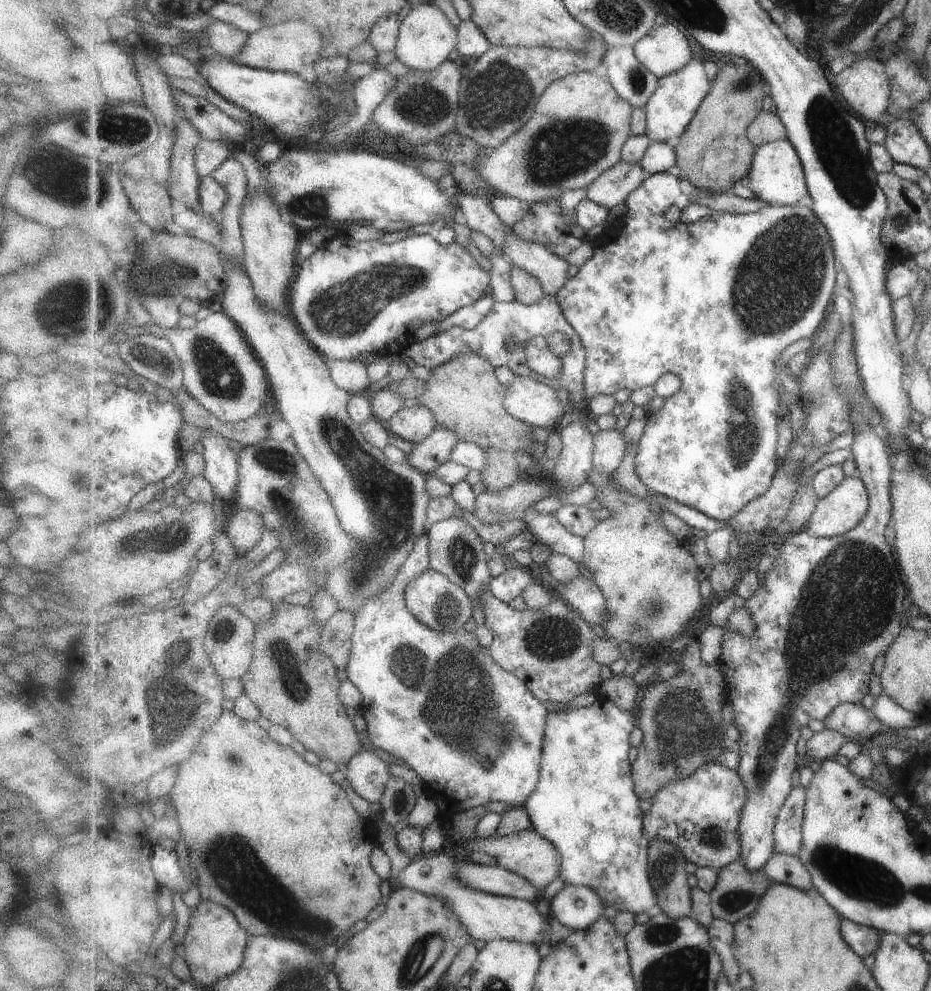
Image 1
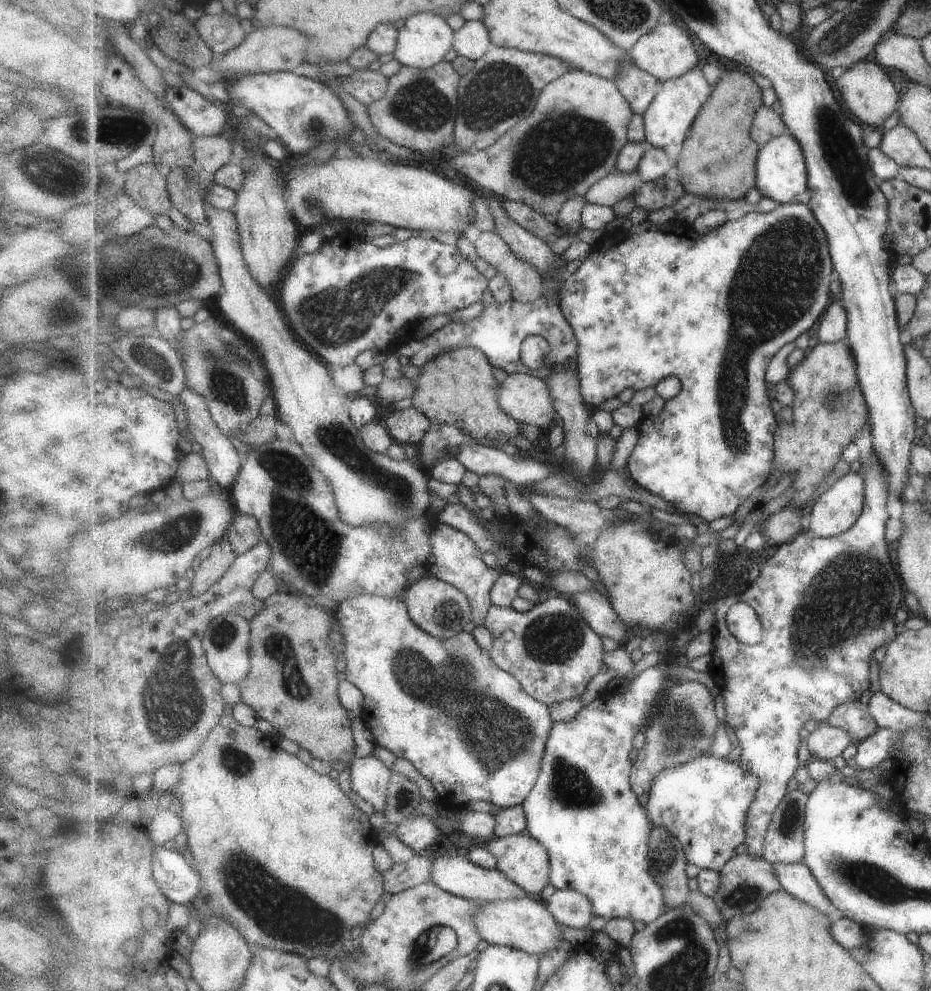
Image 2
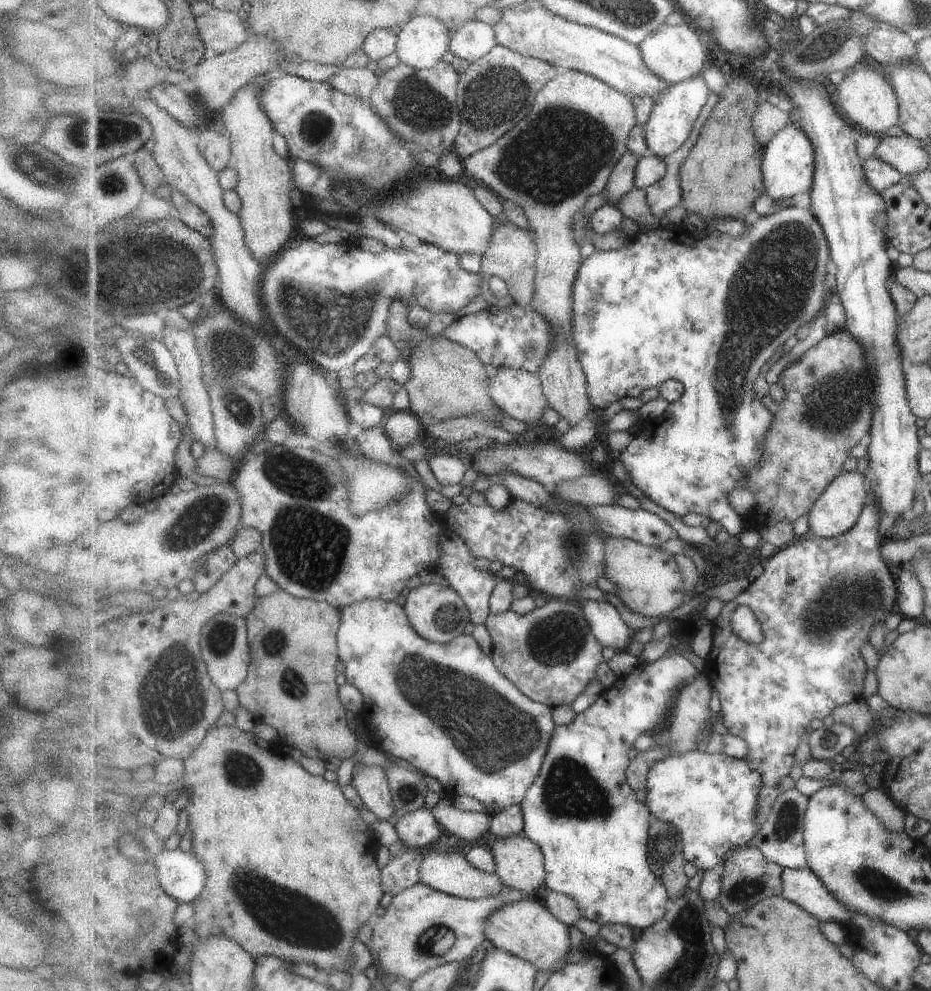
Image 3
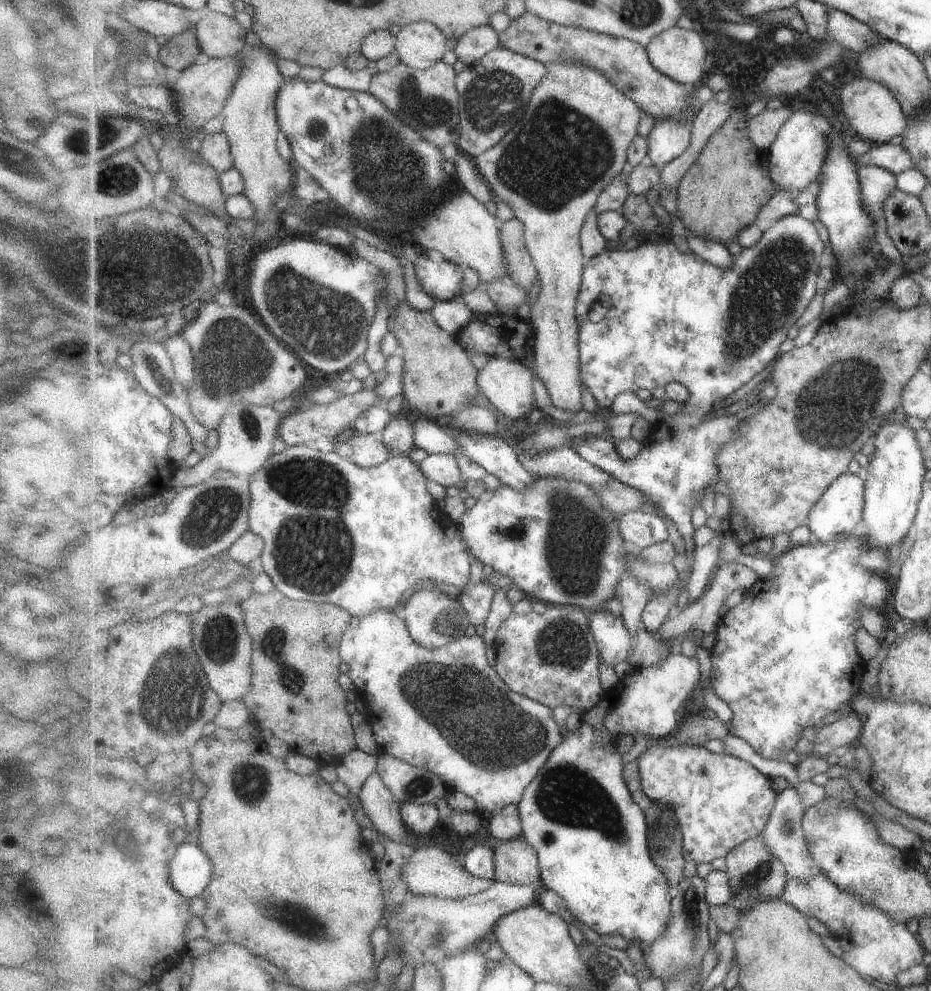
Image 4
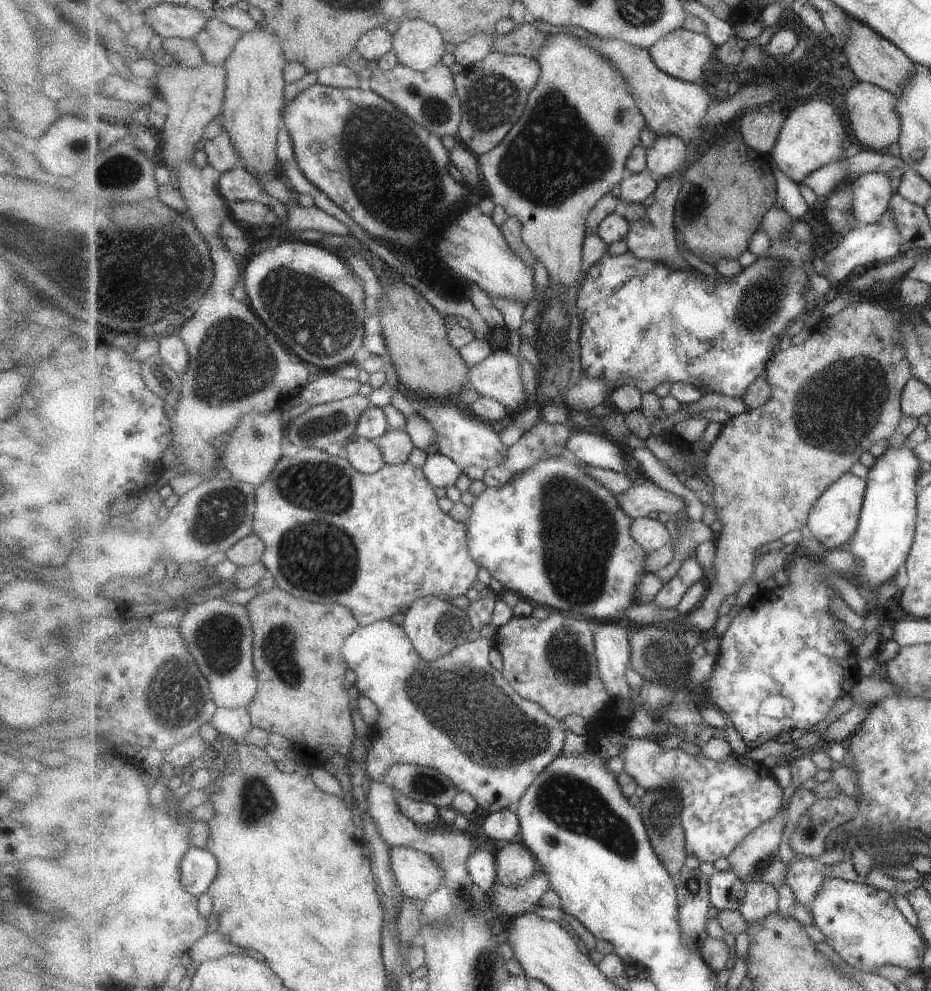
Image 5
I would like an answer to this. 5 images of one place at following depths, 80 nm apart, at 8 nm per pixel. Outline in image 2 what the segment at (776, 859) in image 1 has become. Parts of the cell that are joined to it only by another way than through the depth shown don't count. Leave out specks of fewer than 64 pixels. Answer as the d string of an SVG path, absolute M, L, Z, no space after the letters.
M803 860L796 863L777 861L771 863L771 866L774 875L785 890L788 890L797 898L803 899L819 907L834 921L844 917L840 910L837 910L825 894L823 894L815 875Z

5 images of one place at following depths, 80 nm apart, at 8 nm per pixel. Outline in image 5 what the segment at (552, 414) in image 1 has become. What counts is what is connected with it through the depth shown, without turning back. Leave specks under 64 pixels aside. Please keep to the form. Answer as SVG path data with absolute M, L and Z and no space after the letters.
M507 349L493 350L485 360L470 368L469 376L469 389L500 402L510 416L515 417L526 408L521 362Z

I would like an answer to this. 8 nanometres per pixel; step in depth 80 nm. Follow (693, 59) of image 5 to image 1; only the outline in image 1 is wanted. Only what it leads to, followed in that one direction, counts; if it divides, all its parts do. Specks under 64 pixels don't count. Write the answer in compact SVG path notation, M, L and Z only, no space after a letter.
M677 24L657 25L635 46L634 53L655 76L667 77L693 60L693 51L687 36Z

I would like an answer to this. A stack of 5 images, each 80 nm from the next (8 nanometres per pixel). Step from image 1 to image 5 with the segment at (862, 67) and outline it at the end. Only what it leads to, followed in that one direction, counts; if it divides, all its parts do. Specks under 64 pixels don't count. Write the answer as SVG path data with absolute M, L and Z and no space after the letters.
M865 81L858 83L846 91L846 112L857 140L862 148L885 151L898 142L902 133L902 122L898 110L898 98L891 91Z

